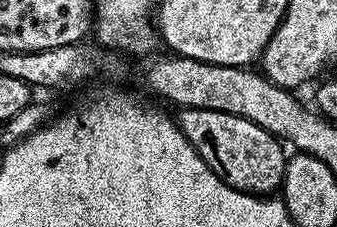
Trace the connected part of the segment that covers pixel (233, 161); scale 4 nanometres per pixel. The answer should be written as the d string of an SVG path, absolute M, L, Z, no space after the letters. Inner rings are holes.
M182 108L177 111L176 121L180 132L192 144L192 148L216 172L226 179L233 190L243 194L270 196L281 187L286 175L287 151L273 134L244 120L244 116L232 116L228 112L212 112L208 108Z

